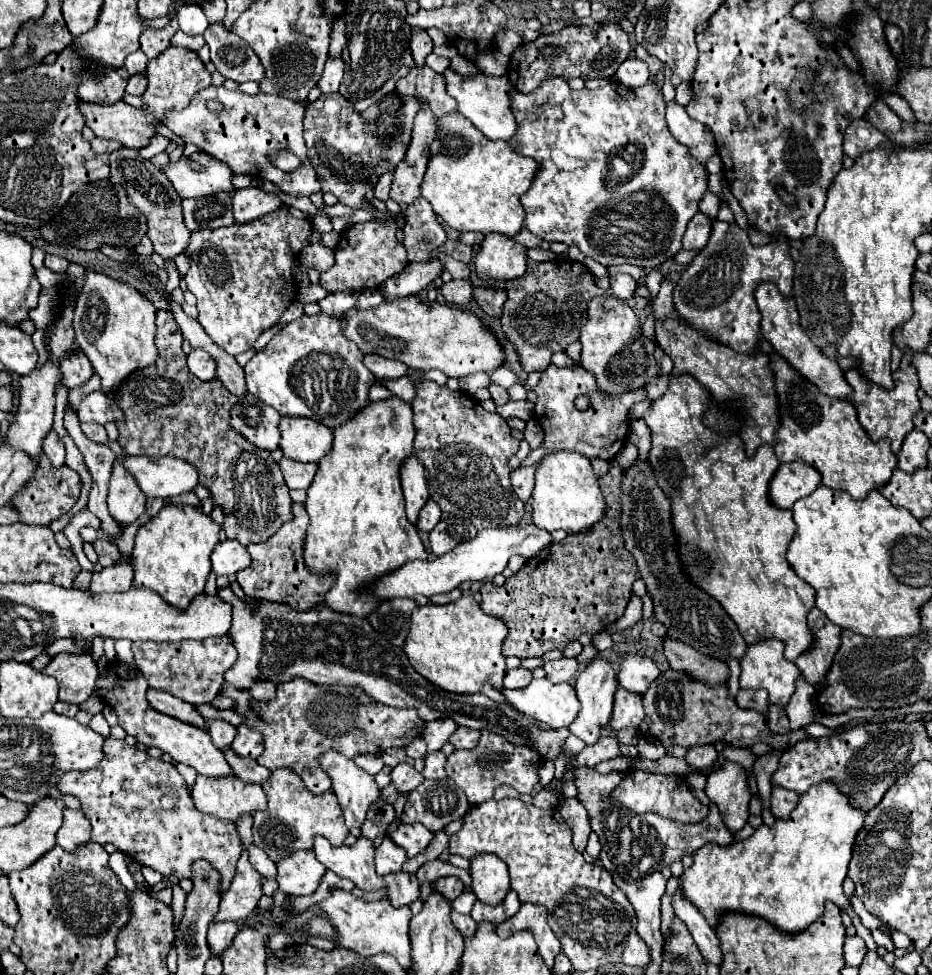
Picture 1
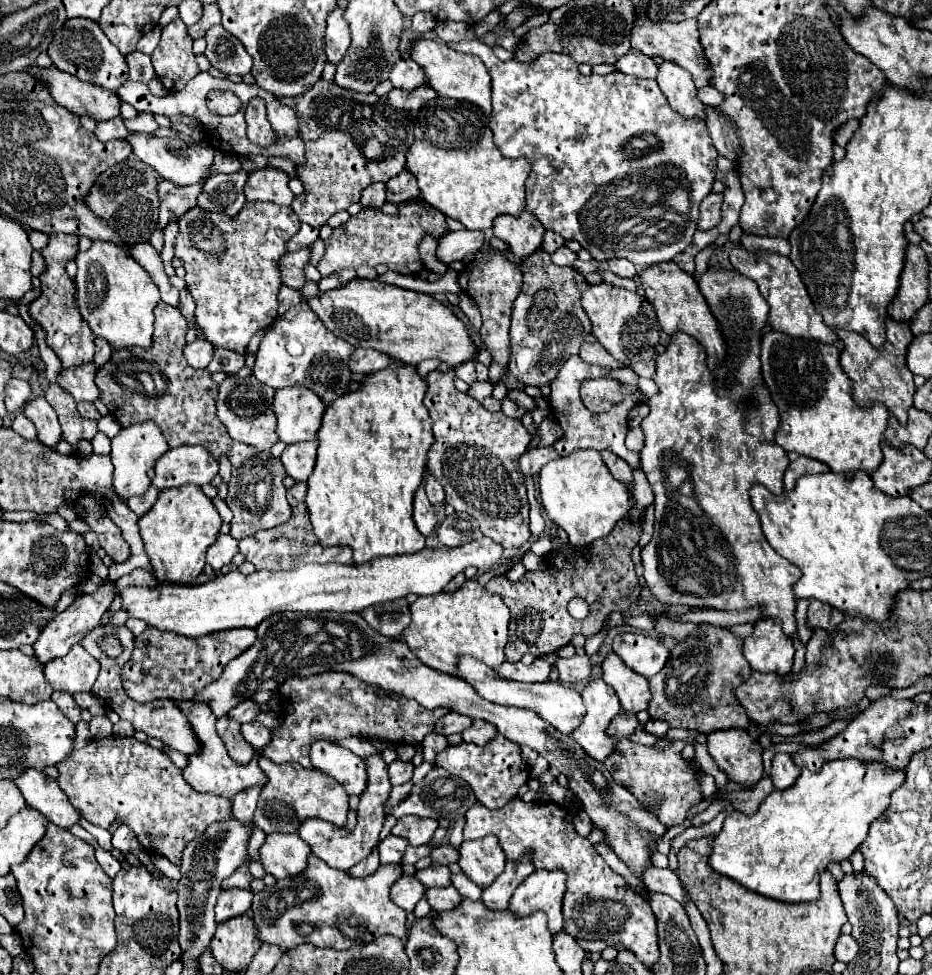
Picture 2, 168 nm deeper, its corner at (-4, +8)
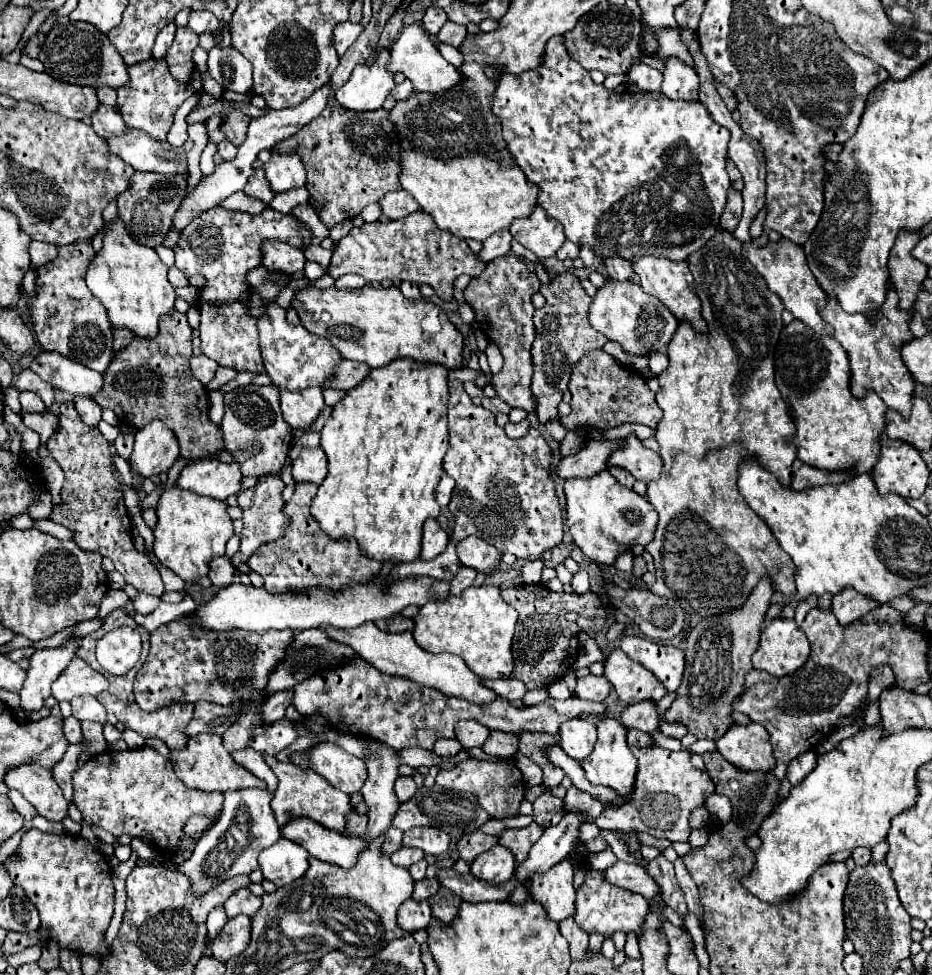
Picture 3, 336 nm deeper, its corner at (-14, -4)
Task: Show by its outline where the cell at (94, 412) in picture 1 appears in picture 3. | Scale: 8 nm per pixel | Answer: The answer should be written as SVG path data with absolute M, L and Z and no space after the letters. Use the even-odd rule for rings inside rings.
M40 352L30 370L34 370L46 382L54 384L54 388L60 388L74 396L94 396L102 386L102 374L70 358L64 358L58 352Z

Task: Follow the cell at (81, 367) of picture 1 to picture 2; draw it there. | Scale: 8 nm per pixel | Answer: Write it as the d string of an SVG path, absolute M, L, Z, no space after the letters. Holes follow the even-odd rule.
M50 234L48 246L42 250L42 256L48 264L48 270L40 276L42 280L42 296L30 304L30 316L40 322L46 330L46 342L56 352L64 368L76 368L82 364L90 364L94 356L94 338L88 324L80 318L76 310L76 286L74 280L66 274L66 262L78 254L78 236L72 234Z

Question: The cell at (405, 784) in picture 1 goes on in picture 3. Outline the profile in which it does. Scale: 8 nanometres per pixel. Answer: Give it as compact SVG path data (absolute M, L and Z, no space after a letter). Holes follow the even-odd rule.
M400 776L394 784L394 794L398 798L398 802L406 802L414 796L416 792L416 782L412 778L406 778L406 776Z

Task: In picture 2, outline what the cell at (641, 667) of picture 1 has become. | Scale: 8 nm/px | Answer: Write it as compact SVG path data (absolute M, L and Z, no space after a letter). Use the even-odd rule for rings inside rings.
M622 634L616 636L612 646L622 662L644 678L652 678L654 674L658 674L668 660L668 650L662 646L662 642L650 636Z

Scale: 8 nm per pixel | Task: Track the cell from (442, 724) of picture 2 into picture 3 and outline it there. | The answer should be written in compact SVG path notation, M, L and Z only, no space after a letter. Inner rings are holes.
M462 720L456 726L456 738L464 748L482 746L488 740L488 736L490 736L490 730L476 720Z

